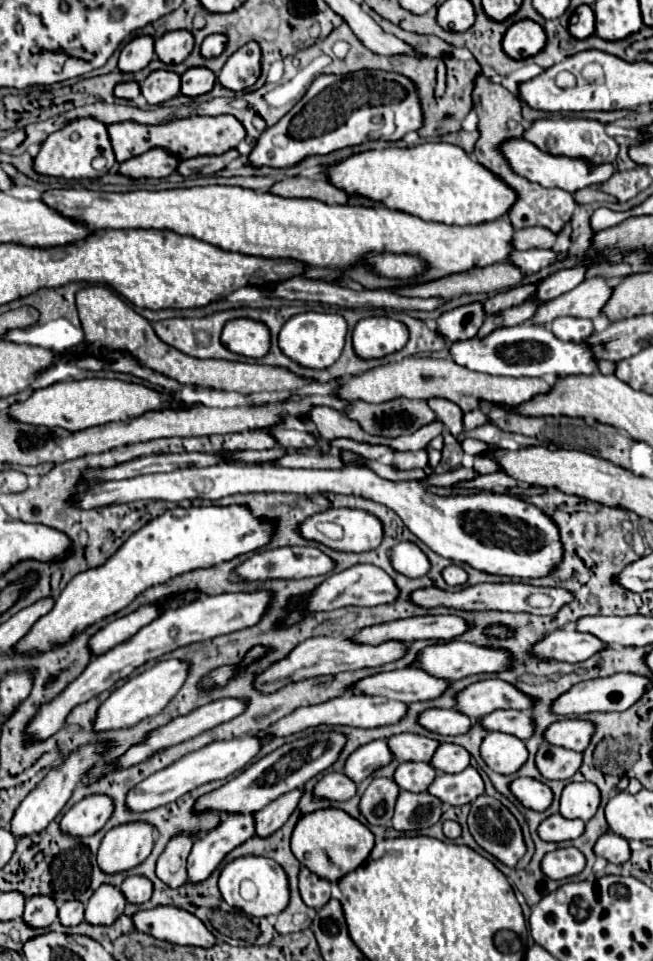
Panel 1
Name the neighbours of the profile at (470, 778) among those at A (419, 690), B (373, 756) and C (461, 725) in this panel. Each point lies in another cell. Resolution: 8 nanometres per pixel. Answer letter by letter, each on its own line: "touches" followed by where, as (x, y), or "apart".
A: apart
B: apart
C: apart

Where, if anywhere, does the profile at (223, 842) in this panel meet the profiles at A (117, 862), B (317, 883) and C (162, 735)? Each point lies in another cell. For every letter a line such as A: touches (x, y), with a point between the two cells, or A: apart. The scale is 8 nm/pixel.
A: apart
B: apart
C: apart

